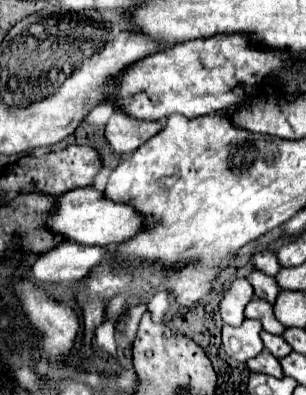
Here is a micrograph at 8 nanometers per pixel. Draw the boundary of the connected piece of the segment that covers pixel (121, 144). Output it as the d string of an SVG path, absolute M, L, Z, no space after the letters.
M114 112L106 124L106 140L116 154L134 152L162 128L160 122L132 120L122 112Z

